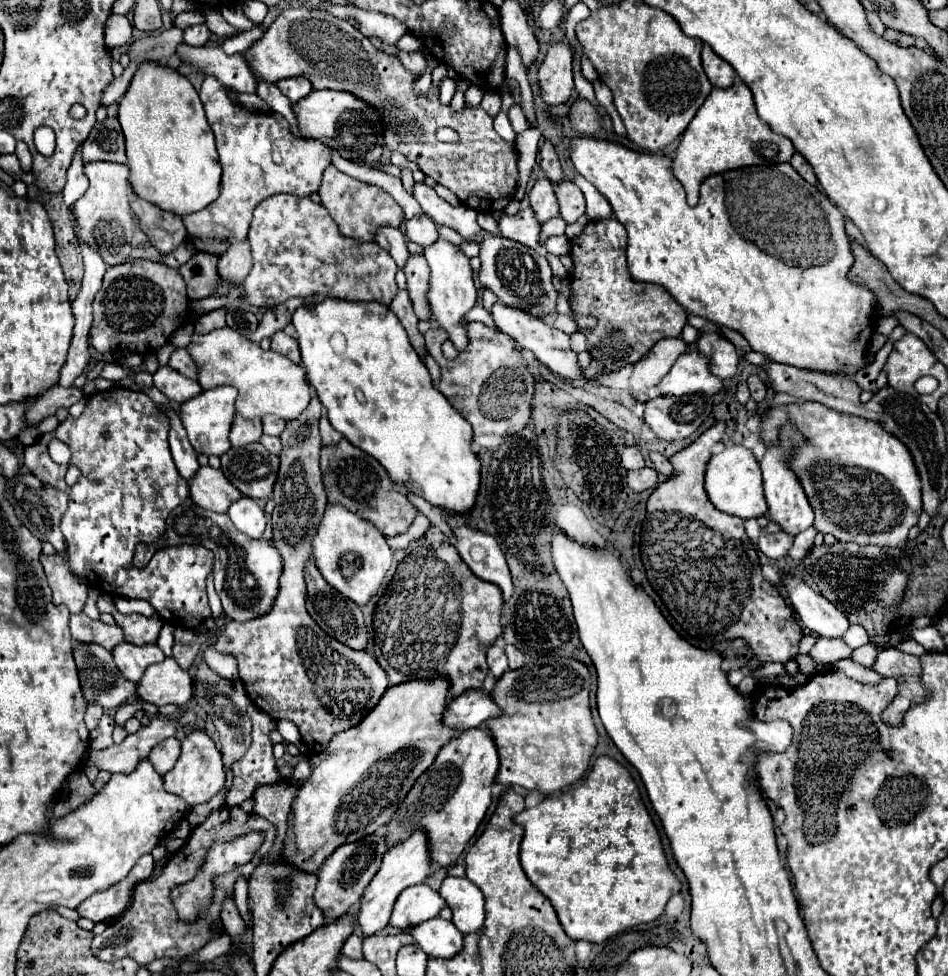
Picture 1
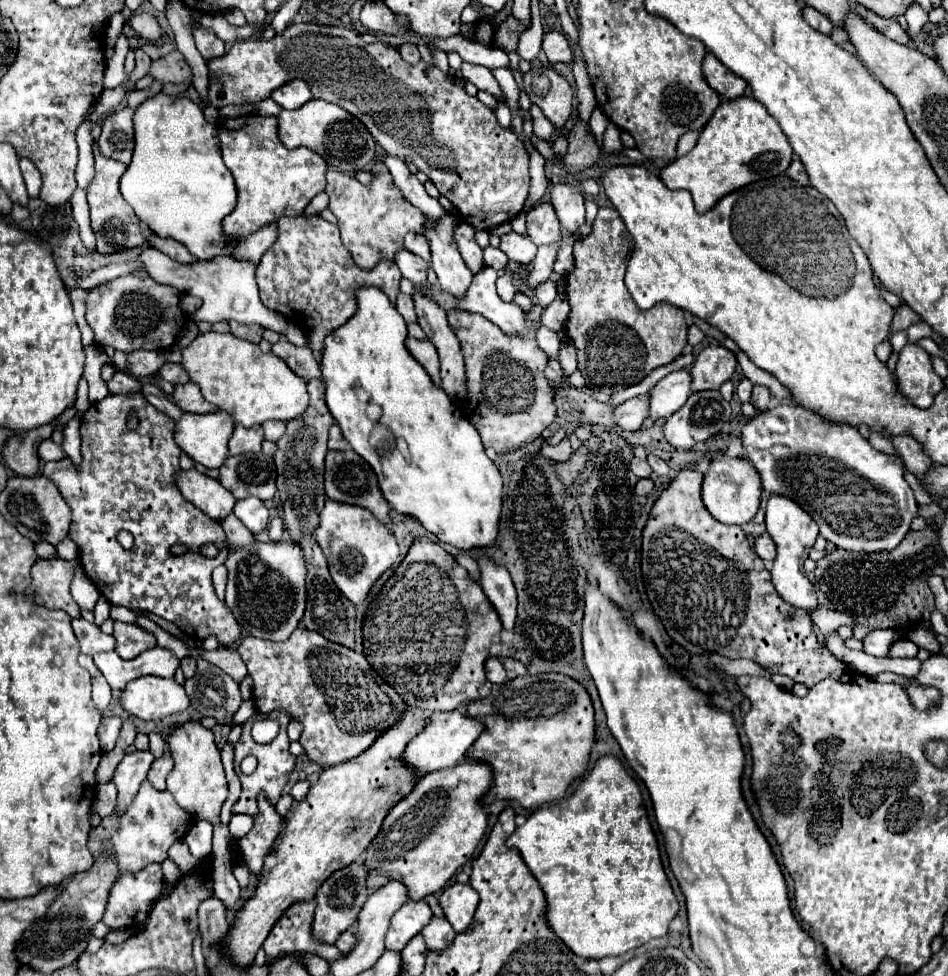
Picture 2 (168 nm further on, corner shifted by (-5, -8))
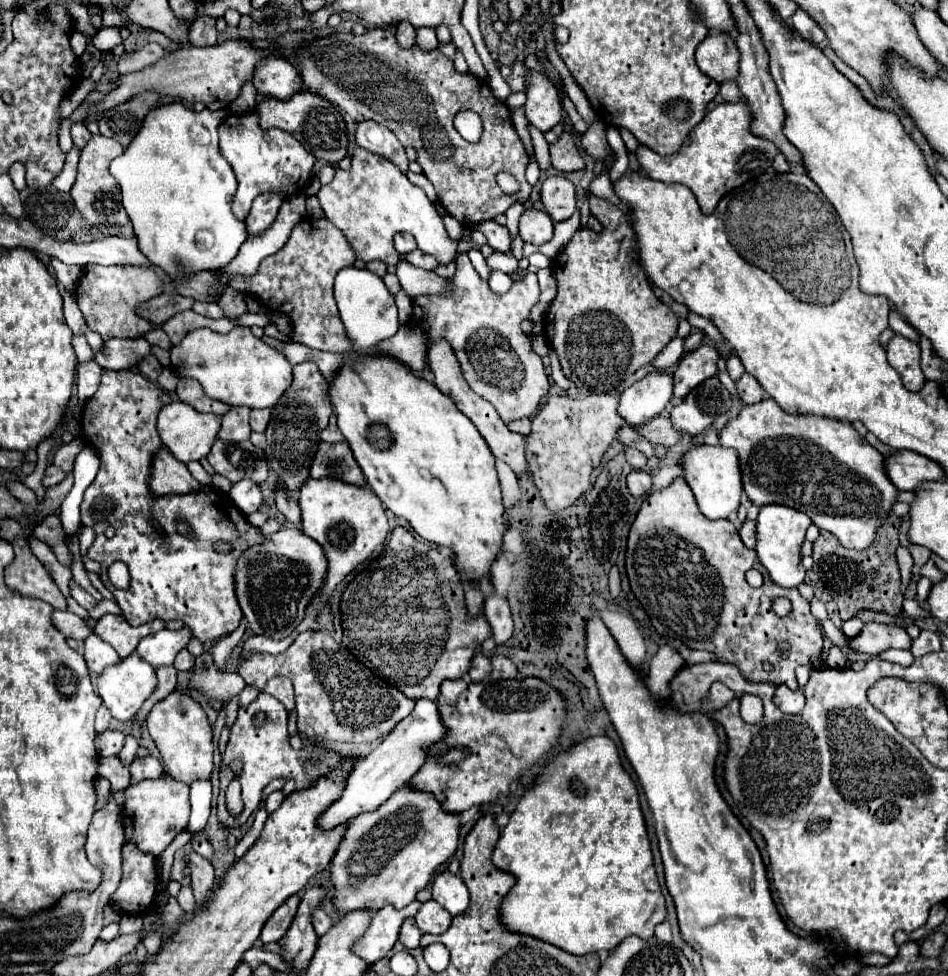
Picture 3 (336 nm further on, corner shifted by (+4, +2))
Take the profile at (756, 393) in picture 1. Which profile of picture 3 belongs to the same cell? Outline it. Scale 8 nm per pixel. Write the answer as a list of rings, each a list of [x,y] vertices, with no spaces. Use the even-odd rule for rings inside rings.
[[[742,374],[742,378],[736,382],[736,388],[738,388],[744,404],[756,404],[756,402],[762,400],[764,390],[762,390],[760,382],[750,374]]]

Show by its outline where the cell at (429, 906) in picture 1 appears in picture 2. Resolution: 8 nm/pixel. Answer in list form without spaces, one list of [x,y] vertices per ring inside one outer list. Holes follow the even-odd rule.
[[[425,900],[405,902],[391,918],[391,926],[385,938],[385,948],[393,952],[401,952],[405,944],[413,936],[417,936],[425,924],[429,924],[431,918],[433,918],[433,912]]]

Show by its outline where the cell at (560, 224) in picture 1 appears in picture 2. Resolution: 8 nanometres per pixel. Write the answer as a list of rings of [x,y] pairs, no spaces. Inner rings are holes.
[[[559,244],[541,246],[537,250],[537,256],[531,262],[531,274],[529,274],[529,280],[527,280],[529,288],[535,288],[549,278],[549,274],[553,272],[553,262],[555,262],[555,256],[557,256],[557,248],[559,248]]]

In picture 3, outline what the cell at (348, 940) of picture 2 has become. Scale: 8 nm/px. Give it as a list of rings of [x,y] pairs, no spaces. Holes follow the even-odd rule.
[[[316,910],[314,914],[312,914],[312,922],[314,922],[314,928],[316,928],[316,934],[318,936],[322,936],[322,934],[326,934],[330,928],[332,928],[332,918],[324,912],[324,910]]]

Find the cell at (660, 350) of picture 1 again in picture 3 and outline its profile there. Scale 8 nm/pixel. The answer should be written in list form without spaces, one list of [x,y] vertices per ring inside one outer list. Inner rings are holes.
[[[602,394],[602,396],[588,396],[584,400],[574,400],[566,396],[552,396],[546,400],[546,404],[538,410],[538,414],[532,418],[532,432],[526,438],[526,460],[532,472],[532,478],[536,486],[542,492],[542,498],[546,500],[546,506],[550,510],[562,510],[570,506],[576,498],[580,498],[590,488],[590,472],[600,464],[606,448],[618,434],[618,430],[624,426],[622,416],[618,414],[618,396]]]

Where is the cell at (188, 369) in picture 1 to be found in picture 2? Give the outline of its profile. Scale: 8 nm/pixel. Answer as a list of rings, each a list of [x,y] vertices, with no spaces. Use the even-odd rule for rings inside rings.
[[[163,364],[163,368],[159,368],[157,376],[161,376],[163,380],[171,382],[171,384],[187,384],[189,376],[187,372],[183,372],[181,364]]]

